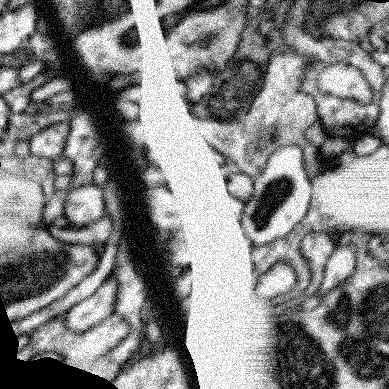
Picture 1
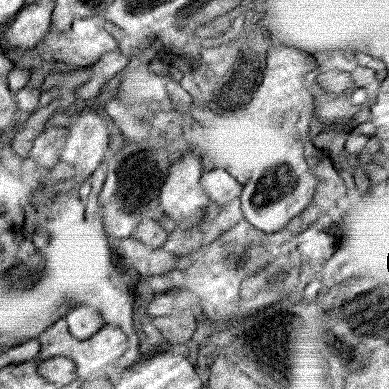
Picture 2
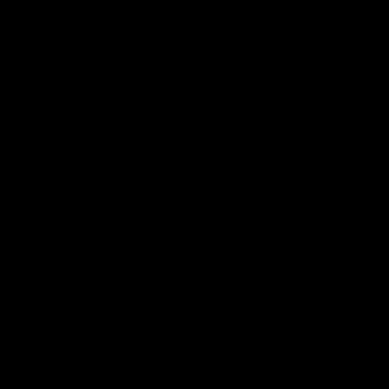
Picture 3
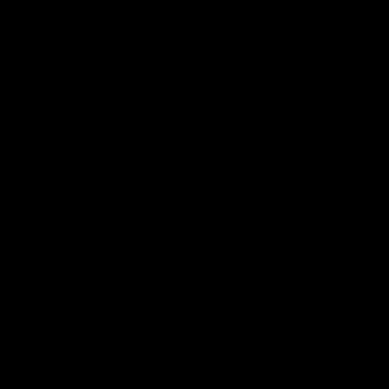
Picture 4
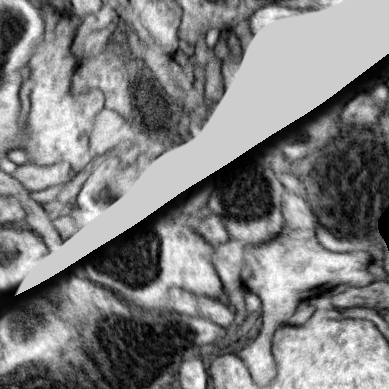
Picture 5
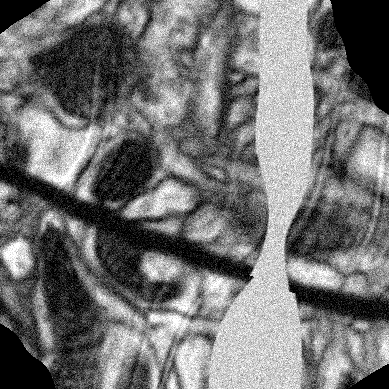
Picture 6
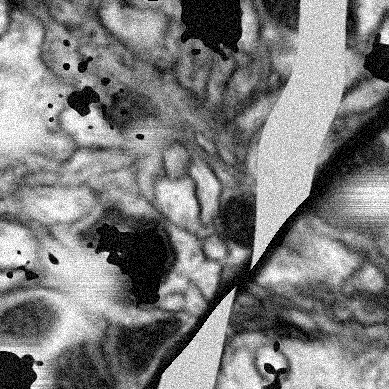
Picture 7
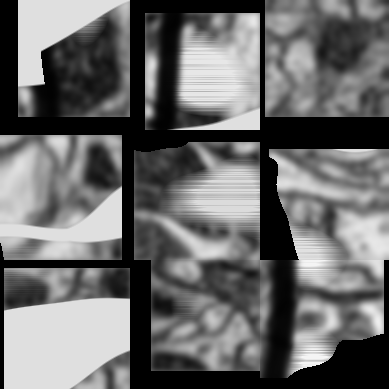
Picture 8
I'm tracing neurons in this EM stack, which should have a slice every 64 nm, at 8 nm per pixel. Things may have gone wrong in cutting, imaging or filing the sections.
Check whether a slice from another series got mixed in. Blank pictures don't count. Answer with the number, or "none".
none

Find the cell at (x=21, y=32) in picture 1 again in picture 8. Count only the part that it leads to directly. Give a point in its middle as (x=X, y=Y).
(x=377, y=319)

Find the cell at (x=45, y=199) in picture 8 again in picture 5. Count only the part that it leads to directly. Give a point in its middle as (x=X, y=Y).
(x=10, y=258)

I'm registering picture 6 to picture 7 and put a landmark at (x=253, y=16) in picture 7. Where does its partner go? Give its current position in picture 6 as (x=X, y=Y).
(x=340, y=62)

